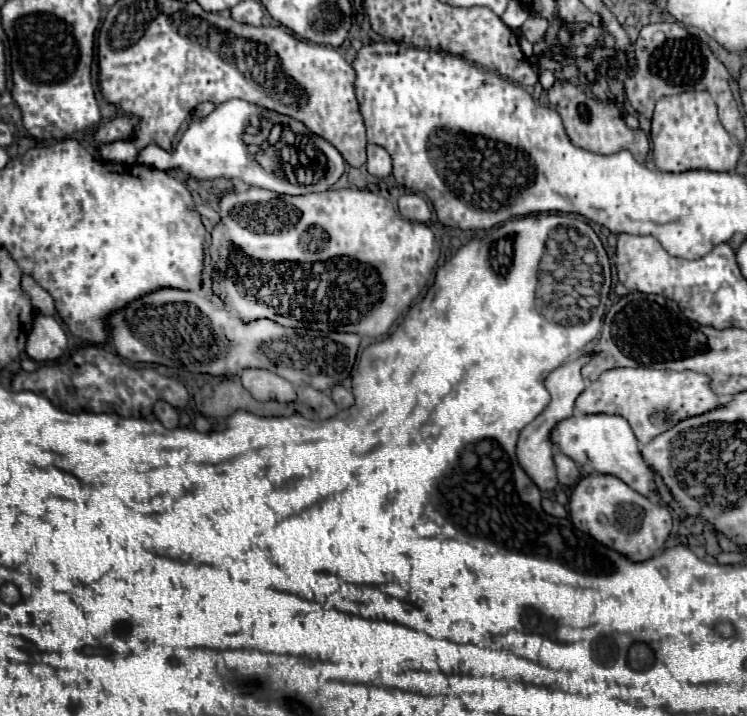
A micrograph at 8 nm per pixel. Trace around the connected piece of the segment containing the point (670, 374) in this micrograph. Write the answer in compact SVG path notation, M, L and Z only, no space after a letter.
M650 366L638 368L614 368L604 372L594 380L576 402L576 410L582 414L618 414L624 416L638 442L648 444L658 434L672 428L676 422L704 414L720 406L720 400L710 388L710 378L698 372L674 372L674 370L654 370Z

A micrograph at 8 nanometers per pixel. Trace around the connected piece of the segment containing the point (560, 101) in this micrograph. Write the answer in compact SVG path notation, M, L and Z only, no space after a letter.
M556 80L550 90L544 90L540 102L544 106L552 106L562 116L566 134L574 146L596 154L614 154L620 150L630 150L638 162L646 160L650 152L646 134L640 130L630 130L614 102L598 102L594 98L588 98L578 86L562 80Z

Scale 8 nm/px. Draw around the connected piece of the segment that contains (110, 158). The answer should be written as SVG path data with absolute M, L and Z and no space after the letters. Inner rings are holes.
M116 140L110 144L102 144L98 148L102 160L106 162L114 162L114 164L134 164L138 150L134 148L134 144L130 140Z

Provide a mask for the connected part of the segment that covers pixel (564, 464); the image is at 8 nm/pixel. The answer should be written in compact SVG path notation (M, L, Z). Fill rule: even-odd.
M554 452L552 460L554 460L554 466L556 466L558 482L562 486L568 486L568 488L574 486L578 482L578 478L580 478L580 466L562 452Z

